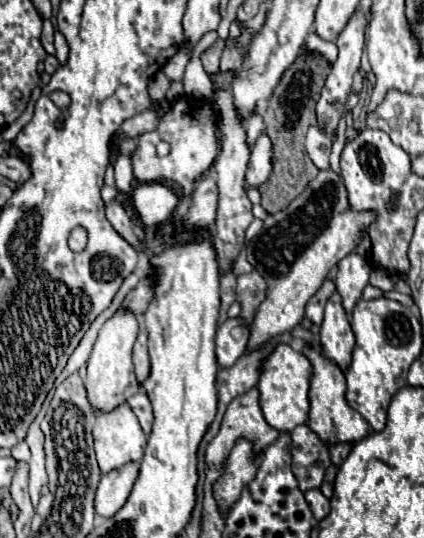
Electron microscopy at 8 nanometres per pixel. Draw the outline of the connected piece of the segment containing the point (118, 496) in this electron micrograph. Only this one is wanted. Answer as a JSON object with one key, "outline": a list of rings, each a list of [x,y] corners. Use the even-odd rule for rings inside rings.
{"outline":[[[126,464],[126,468],[118,468],[102,476],[94,498],[96,516],[100,518],[114,516],[128,500],[136,476],[138,476],[138,464]]]}

